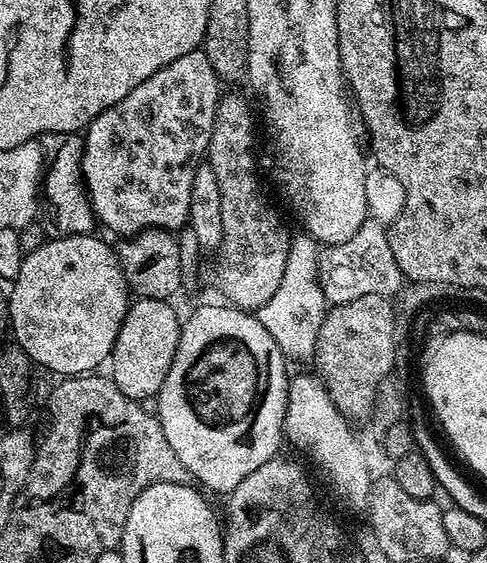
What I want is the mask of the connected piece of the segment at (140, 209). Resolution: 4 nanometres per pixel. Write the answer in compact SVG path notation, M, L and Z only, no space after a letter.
M203 49L186 52L164 66L150 80L142 80L130 96L118 100L90 123L83 135L82 173L96 221L112 234L131 236L144 230L179 232L189 225L190 194L195 170L205 161L216 109L222 97L222 81Z

